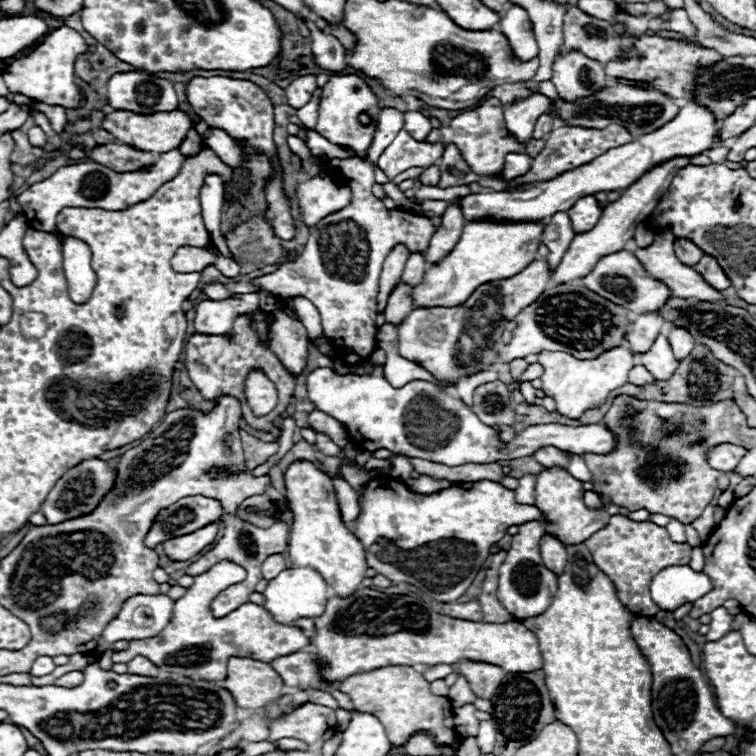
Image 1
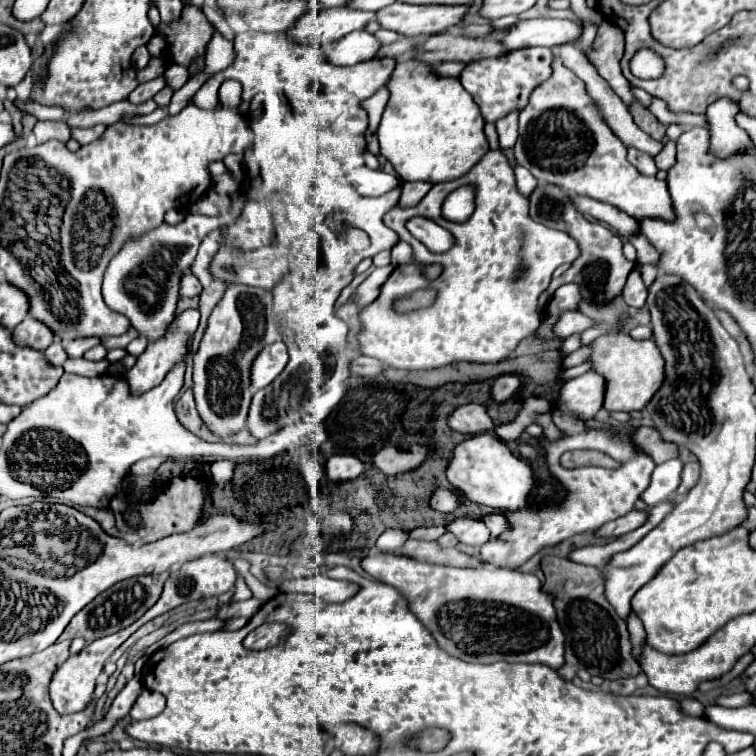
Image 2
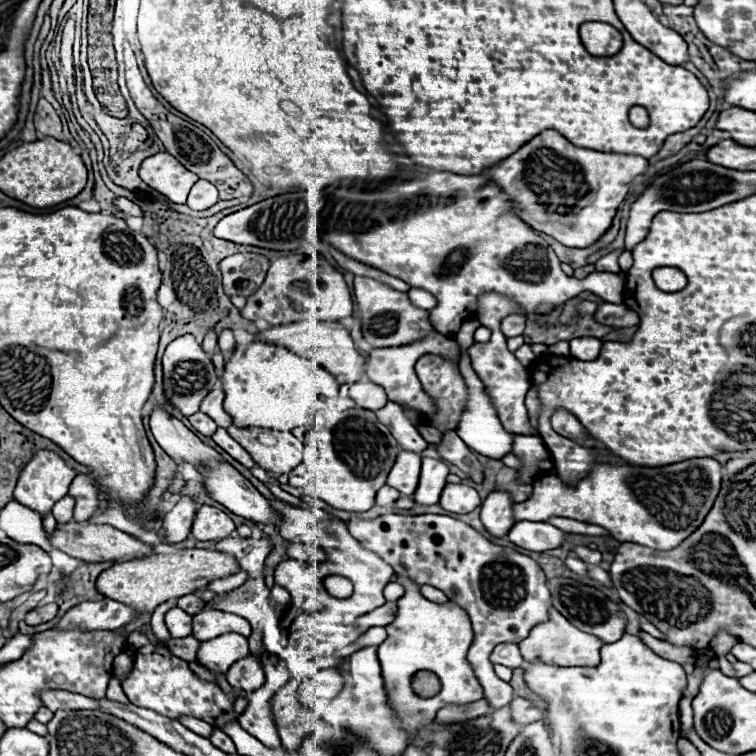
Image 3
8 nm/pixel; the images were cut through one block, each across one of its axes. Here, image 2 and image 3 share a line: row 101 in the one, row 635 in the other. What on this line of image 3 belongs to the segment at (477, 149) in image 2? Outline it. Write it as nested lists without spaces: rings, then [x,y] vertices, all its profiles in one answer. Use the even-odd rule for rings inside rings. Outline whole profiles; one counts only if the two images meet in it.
[[[398,576],[398,582],[406,588],[404,596],[398,600],[398,614],[392,624],[386,626],[388,638],[378,646],[378,658],[382,664],[382,678],[386,682],[388,706],[402,722],[408,740],[416,738],[416,734],[428,726],[436,712],[448,704],[462,706],[476,700],[482,700],[482,686],[478,684],[468,660],[466,652],[474,640],[474,632],[470,626],[468,614],[460,610],[456,604],[446,602],[444,606],[428,602],[420,594],[420,584],[416,584],[408,576]],[[418,670],[436,672],[442,682],[440,694],[434,698],[418,698],[412,690],[412,676]]]

